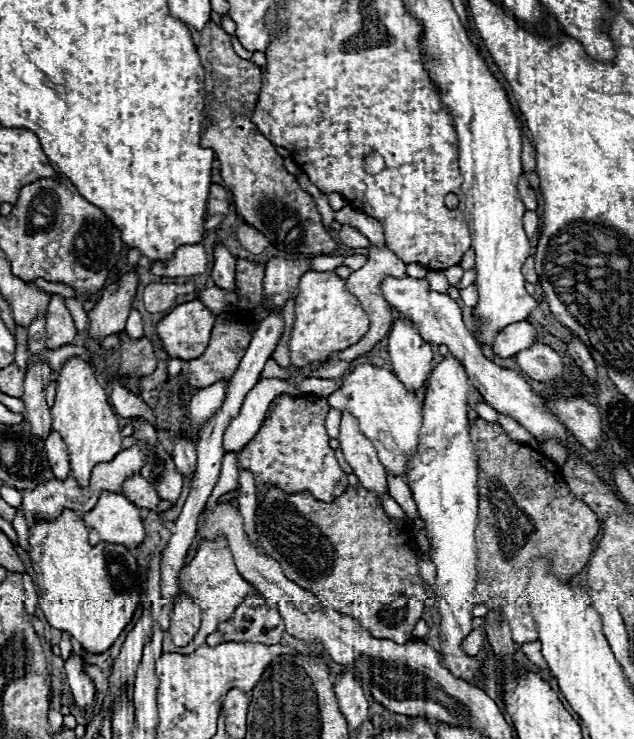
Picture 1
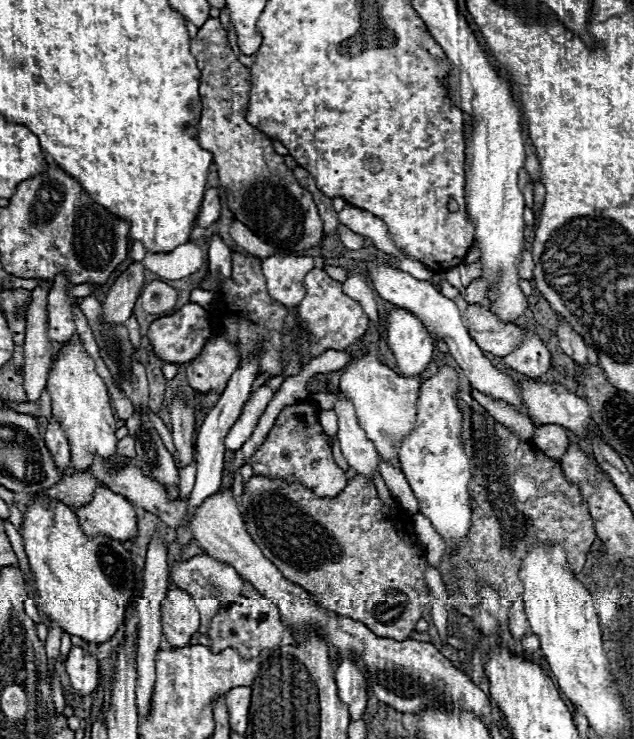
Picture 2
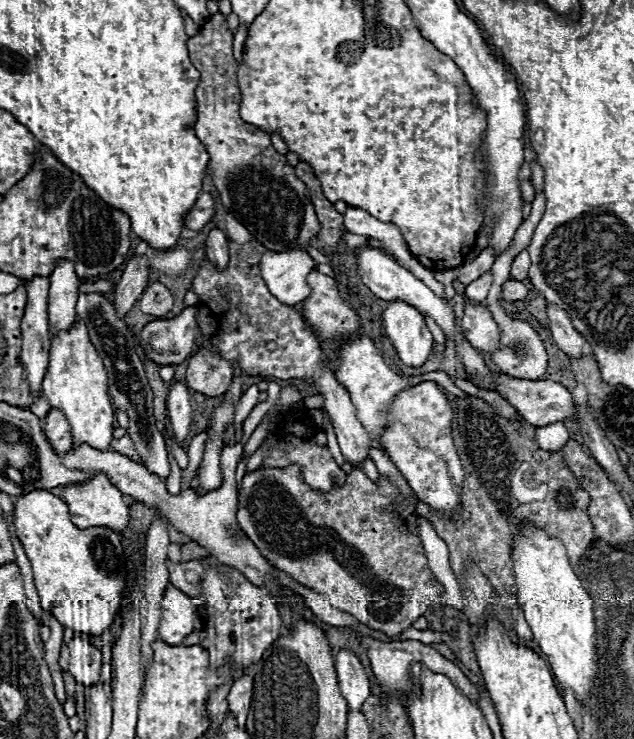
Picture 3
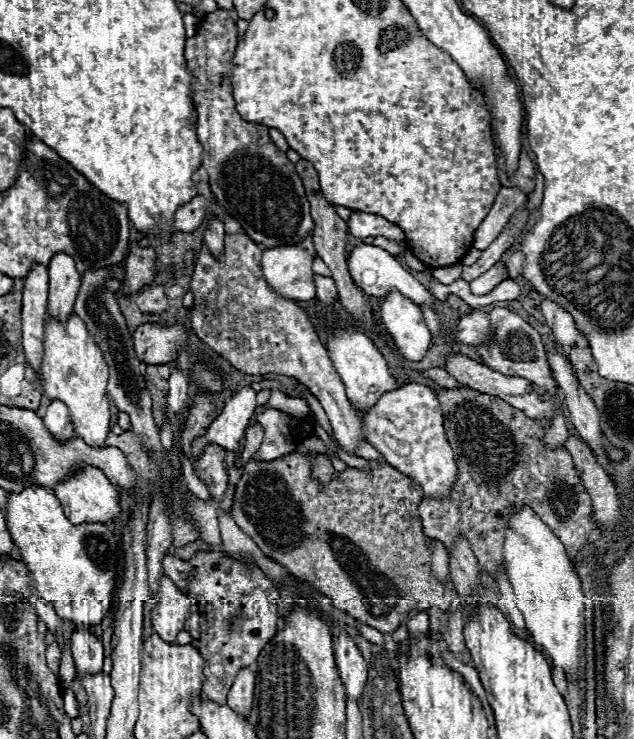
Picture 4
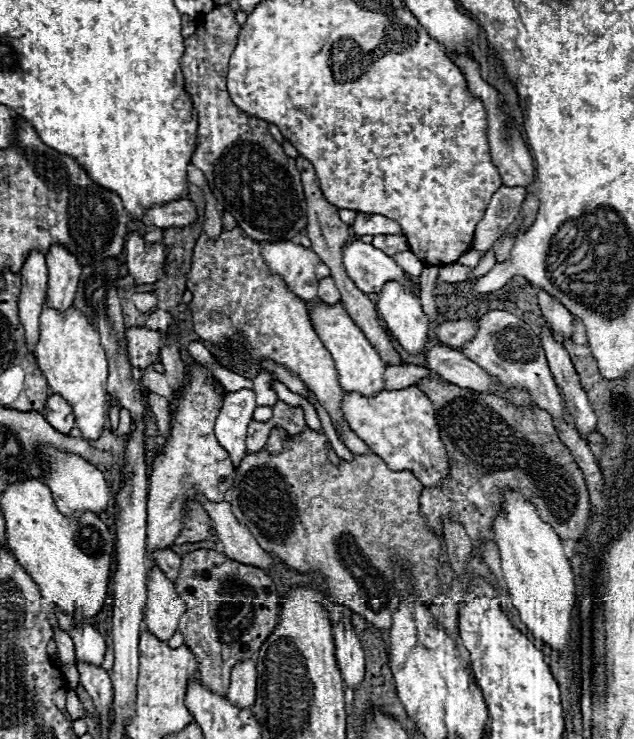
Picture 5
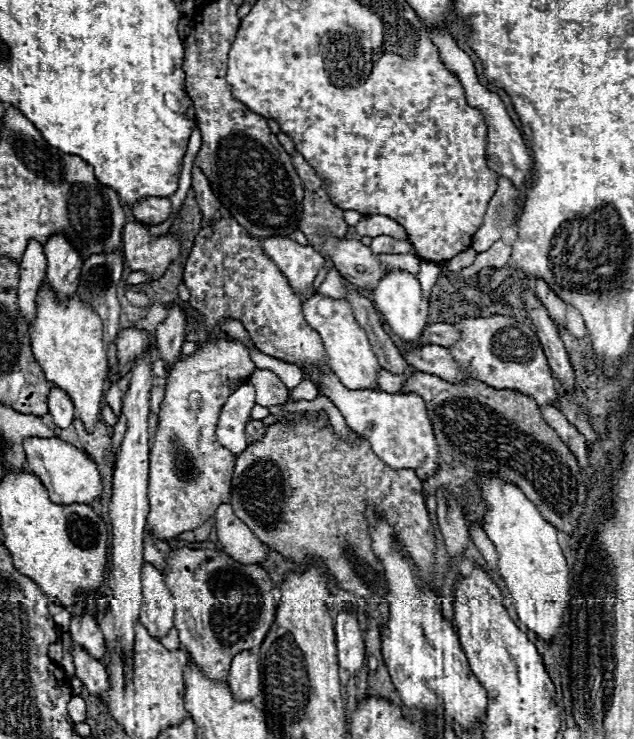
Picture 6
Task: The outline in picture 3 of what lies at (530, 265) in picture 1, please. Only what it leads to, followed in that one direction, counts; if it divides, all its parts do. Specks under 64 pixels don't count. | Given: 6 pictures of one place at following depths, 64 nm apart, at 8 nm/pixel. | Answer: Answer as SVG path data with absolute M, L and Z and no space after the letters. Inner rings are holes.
M522 250L512 264L512 278L516 278L516 280L528 278L528 268L530 268L530 256L526 250Z

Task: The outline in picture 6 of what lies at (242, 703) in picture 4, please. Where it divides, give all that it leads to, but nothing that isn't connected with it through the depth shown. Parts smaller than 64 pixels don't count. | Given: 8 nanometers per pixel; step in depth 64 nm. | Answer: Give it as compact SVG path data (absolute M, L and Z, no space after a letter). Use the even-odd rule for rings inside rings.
M254 652L238 654L232 660L228 686L232 690L234 700L248 702L258 696L260 692L260 668L258 668L258 656Z

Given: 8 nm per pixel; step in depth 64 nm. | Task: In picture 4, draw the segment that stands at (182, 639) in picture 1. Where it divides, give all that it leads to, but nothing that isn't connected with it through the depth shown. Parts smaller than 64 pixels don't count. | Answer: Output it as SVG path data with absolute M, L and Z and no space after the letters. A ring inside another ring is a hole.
M164 576L160 582L160 592L156 596L156 606L152 610L152 628L164 642L176 642L178 632L184 630L184 624L190 616L192 604L176 586Z

